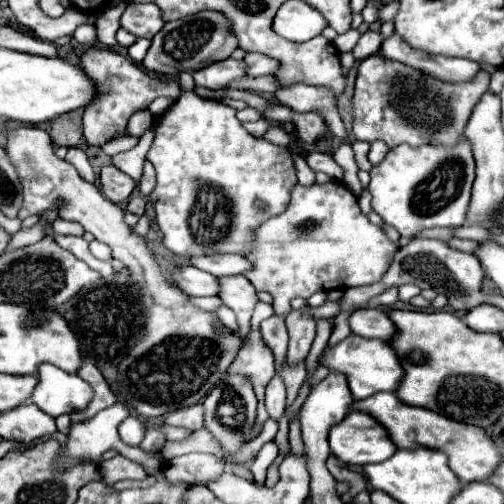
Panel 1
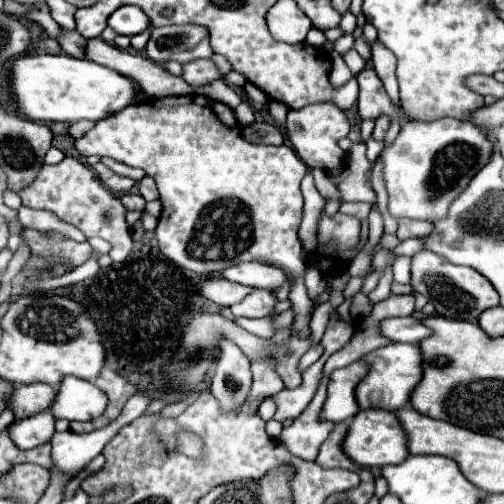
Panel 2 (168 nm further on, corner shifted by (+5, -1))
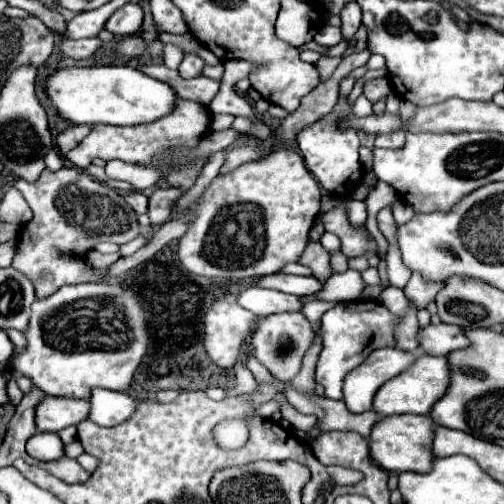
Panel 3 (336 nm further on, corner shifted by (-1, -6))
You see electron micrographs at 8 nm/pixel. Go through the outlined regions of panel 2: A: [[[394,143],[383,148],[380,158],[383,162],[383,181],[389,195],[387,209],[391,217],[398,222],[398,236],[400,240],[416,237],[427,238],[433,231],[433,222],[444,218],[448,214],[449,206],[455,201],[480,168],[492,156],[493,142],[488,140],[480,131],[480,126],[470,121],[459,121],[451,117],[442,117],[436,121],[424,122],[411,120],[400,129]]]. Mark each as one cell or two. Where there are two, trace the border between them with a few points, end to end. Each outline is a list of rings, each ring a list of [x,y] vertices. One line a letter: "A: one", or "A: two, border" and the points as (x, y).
A: two, border (399, 222), (402, 219), (420, 219), (432, 222)

